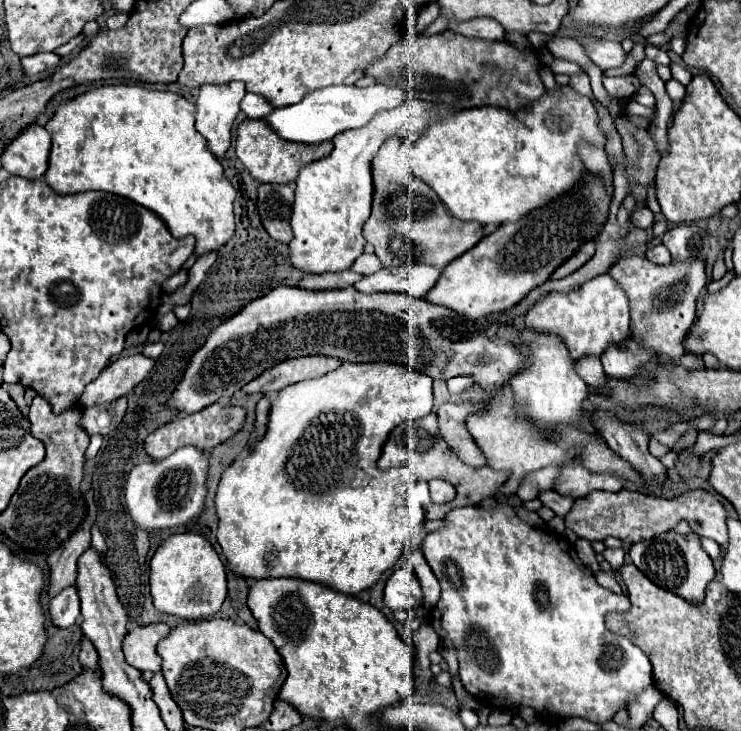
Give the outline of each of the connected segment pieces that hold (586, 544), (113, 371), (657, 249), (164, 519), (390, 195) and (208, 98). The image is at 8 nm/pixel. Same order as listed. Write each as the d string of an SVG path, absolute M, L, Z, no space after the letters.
M577 540L575 542L575 550L577 550L577 556L579 556L579 560L585 564L585 568L589 568L593 574L597 574L601 568L599 568L599 562L597 562L597 554L595 554L595 550L593 550L593 544L589 542L589 540Z
M143 354L115 358L103 368L103 372L91 384L87 384L79 404L83 408L89 408L95 404L115 402L117 398L125 396L133 386L137 386L141 380L145 380L153 364L155 360Z
M657 244L645 252L645 256L655 264L671 264L671 254L663 244Z
M195 446L177 448L163 460L151 460L137 464L125 480L125 506L131 522L137 530L155 532L175 526L183 526L201 516L207 494L207 470L209 452Z
M387 138L371 160L373 210L363 226L363 236L375 248L375 256L385 268L413 262L445 268L449 262L471 250L483 238L479 222L461 222L451 216L439 196L417 176L403 172L403 140Z
M243 82L203 84L197 98L197 130L207 138L209 150L223 158L231 144L233 120L239 112L239 102L245 96Z

